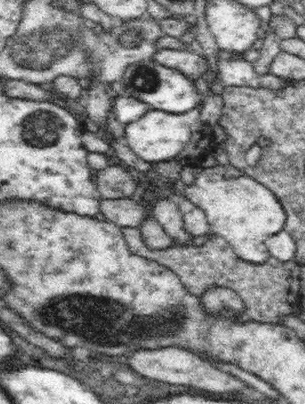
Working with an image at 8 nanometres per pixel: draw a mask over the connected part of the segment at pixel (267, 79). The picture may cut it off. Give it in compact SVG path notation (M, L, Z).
M230 54L216 56L219 75L226 87L252 86L253 88L270 88L276 90L286 86L286 79L274 74L258 76L253 69L253 63L240 57L230 57Z

